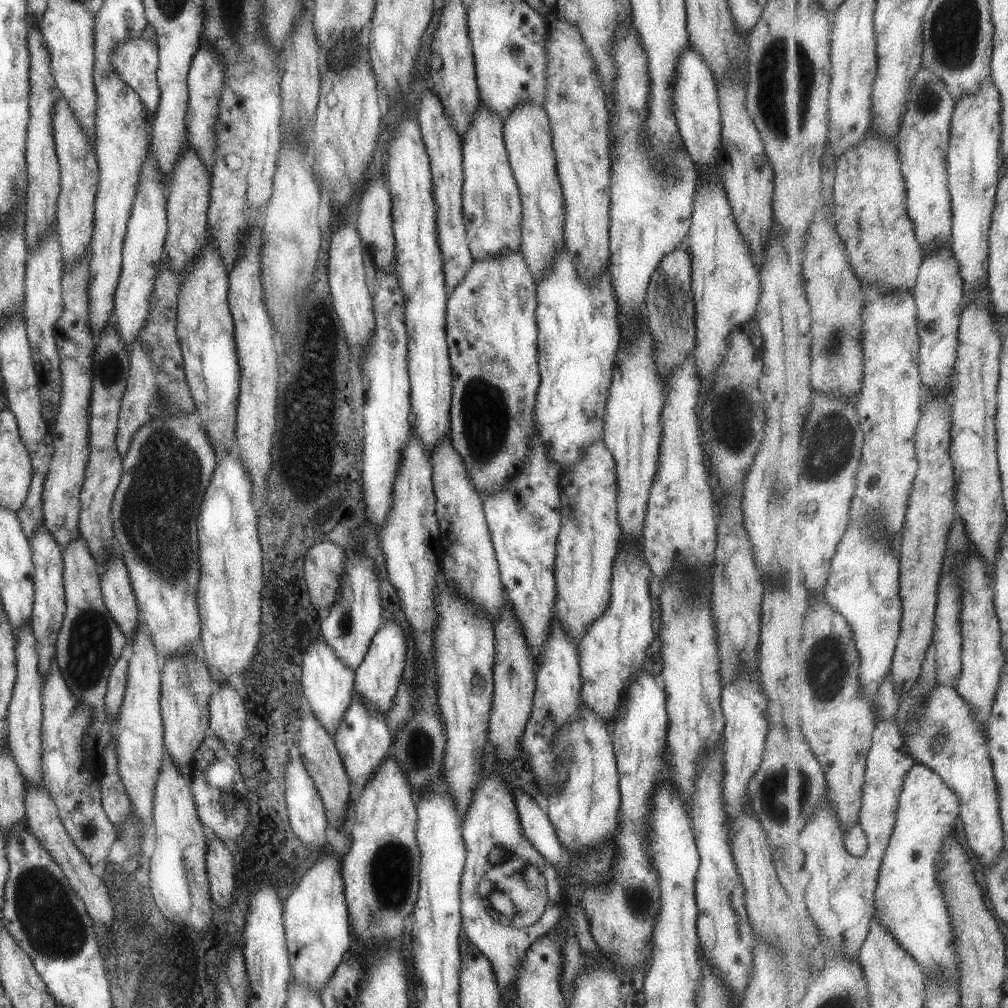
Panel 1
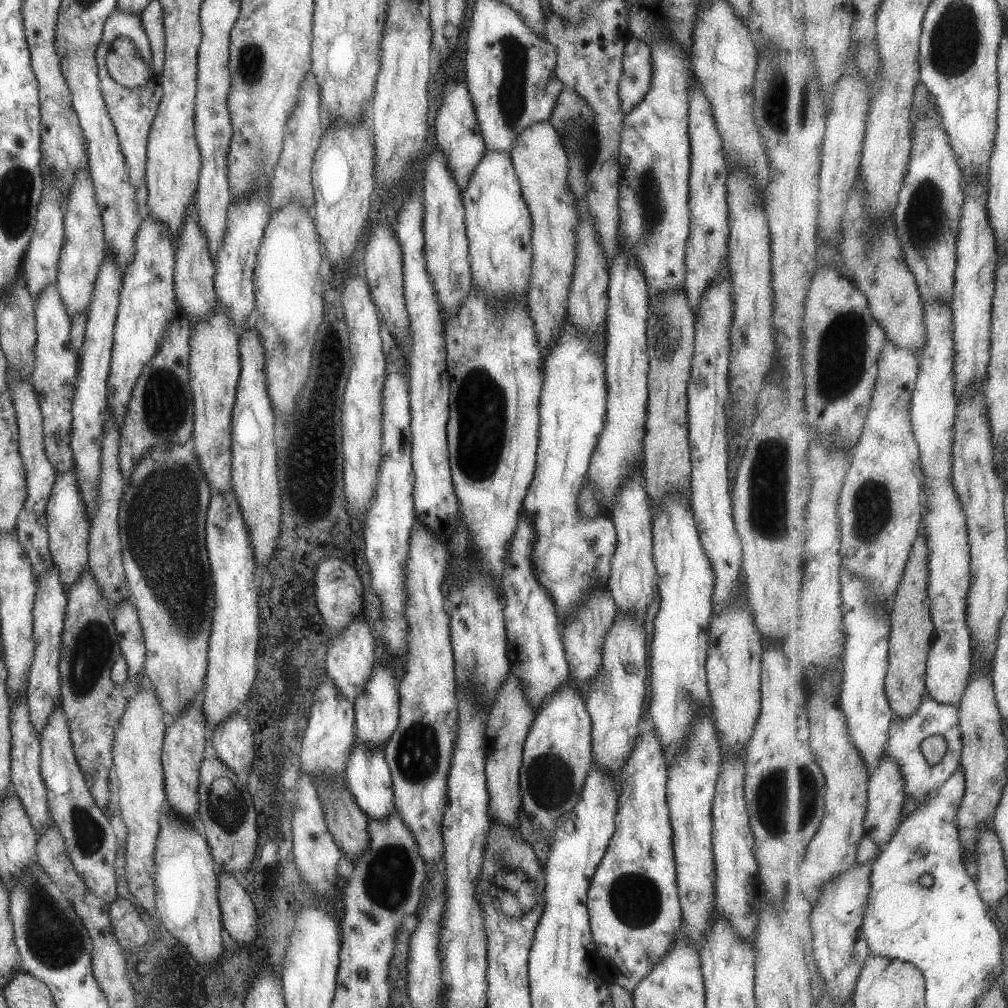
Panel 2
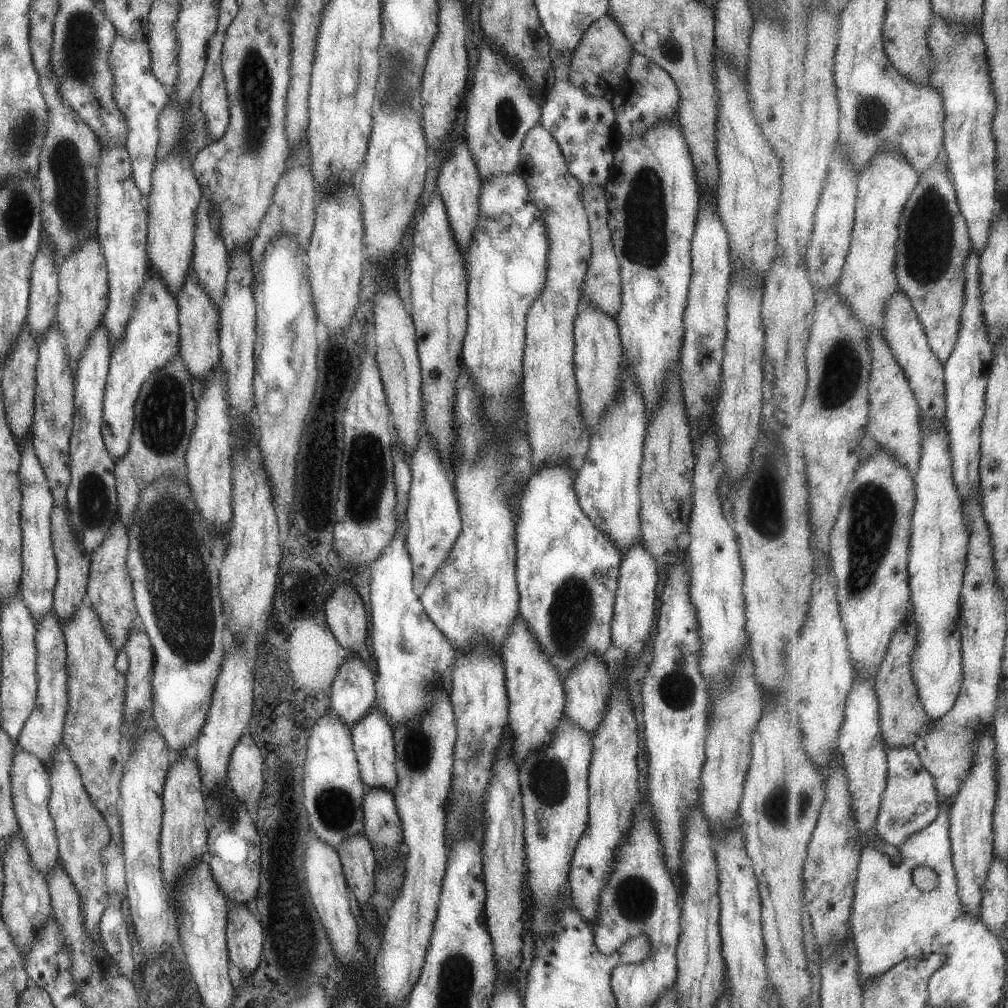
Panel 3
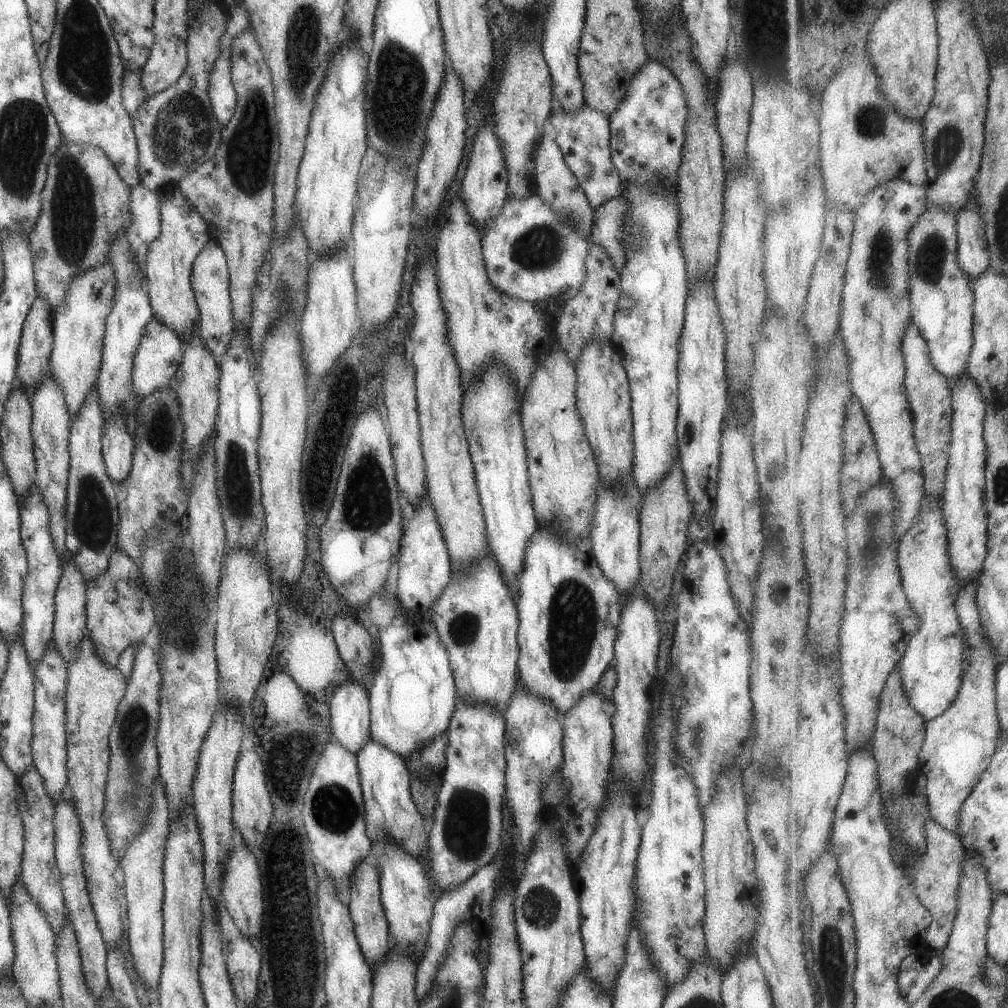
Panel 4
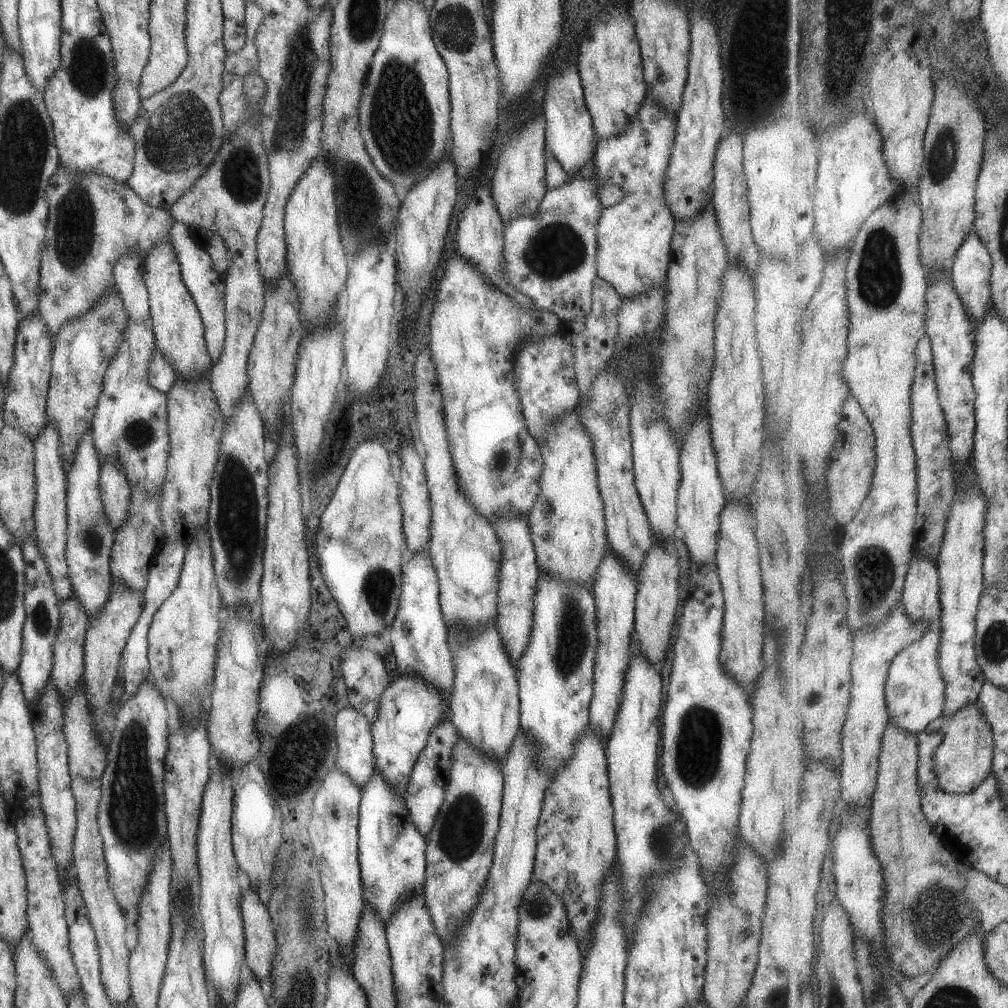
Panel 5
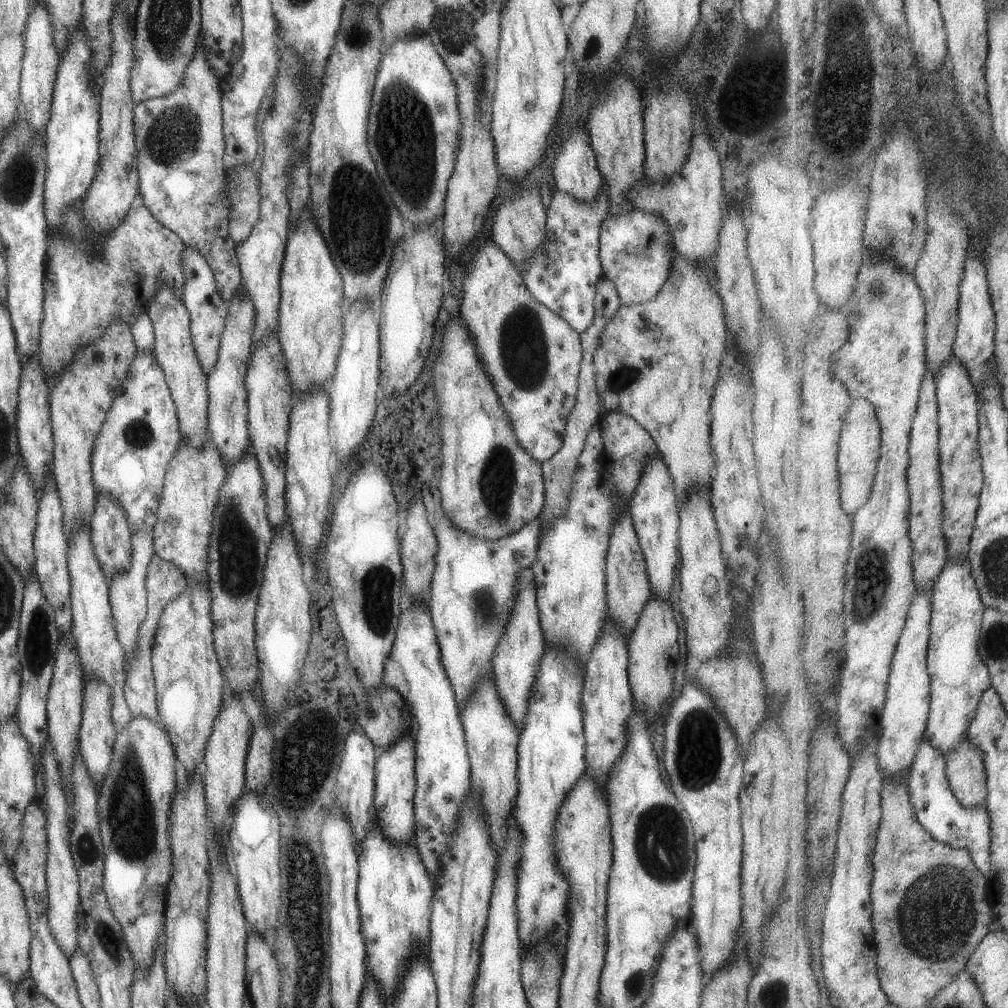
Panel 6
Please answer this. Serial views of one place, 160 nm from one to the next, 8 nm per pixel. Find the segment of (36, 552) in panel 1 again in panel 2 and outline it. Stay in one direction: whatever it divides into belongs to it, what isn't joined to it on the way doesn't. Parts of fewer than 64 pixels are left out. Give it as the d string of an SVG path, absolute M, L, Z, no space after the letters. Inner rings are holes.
M53 564L46 573L37 578L37 588L34 594L34 605L32 608L33 660L28 670L27 684L24 690L28 717L32 729L37 734L43 730L43 727L50 718L50 714L61 702L58 660L66 602L65 588L60 583L58 570Z

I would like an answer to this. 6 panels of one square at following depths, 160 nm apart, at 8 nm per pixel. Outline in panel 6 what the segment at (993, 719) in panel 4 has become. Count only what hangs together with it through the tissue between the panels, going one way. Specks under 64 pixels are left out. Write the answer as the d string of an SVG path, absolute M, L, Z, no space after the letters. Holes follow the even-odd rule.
M967 738L946 761L947 778L953 794L968 809L988 804L988 776L982 752Z

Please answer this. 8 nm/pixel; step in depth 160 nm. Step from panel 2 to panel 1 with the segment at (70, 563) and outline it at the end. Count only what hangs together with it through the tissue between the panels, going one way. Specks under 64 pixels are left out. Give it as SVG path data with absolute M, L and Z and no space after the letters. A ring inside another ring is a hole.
M85 254L77 263L67 267L62 264L60 276L61 296L63 308L59 318L54 324L54 339L58 350L60 365L60 397L58 402L58 413L50 428L52 436L52 457L42 484L42 525L51 533L57 546L66 545L78 537L78 514L79 514L79 493L82 482L84 481L84 468L88 459L88 404L91 390L92 373L92 350L94 349L93 334L88 326L88 260L89 255Z

